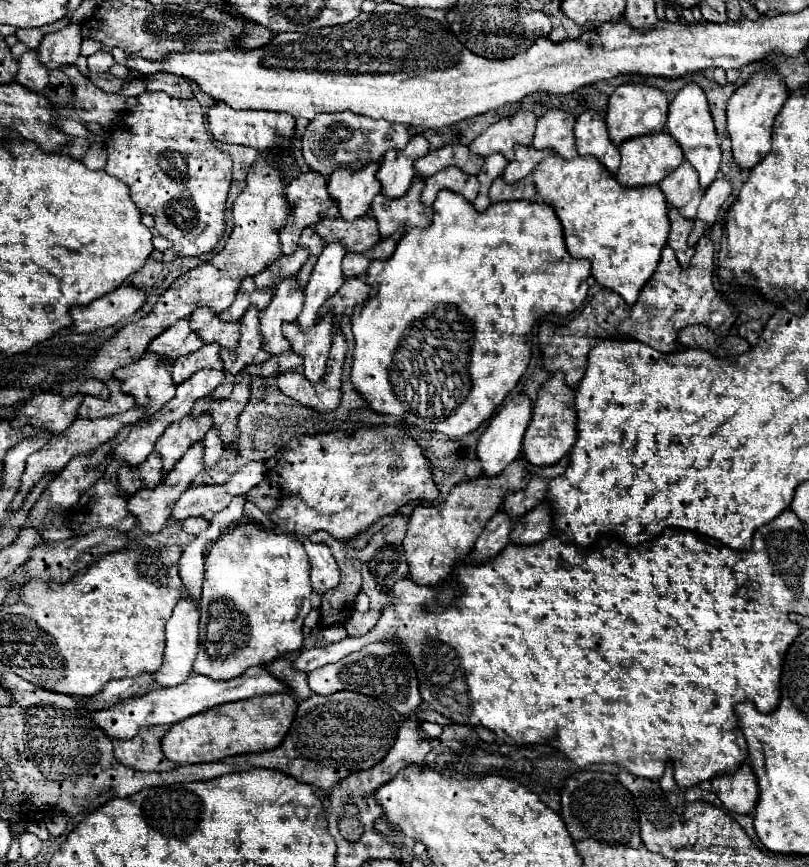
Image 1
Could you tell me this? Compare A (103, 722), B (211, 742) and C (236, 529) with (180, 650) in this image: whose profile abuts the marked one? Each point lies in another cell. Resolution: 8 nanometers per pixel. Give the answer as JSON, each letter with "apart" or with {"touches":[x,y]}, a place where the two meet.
{"A":{"touches":[178,684]},"B":"apart","C":{"touches":[198,640]}}

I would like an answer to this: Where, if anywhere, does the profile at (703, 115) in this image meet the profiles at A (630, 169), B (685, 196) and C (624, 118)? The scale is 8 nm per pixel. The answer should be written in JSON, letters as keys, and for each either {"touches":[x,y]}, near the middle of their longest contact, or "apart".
{"A":{"touches":[675,143]},"B":{"touches":[697,173]},"C":{"touches":[667,114]}}

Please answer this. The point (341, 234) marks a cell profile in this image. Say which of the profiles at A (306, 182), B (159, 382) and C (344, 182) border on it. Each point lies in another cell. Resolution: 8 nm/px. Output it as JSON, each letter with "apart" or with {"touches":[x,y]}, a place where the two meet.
{"A":{"touches":[323,219]},"B":"apart","C":{"touches":[352,220]}}

